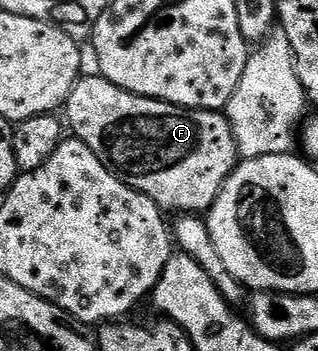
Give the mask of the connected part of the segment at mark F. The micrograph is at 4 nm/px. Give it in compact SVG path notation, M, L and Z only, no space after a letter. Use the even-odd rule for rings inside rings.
M84 75L73 86L65 105L66 123L74 139L85 142L106 168L120 176L133 190L145 194L167 214L203 214L211 209L223 183L240 163L239 143L223 112L173 106L113 86L103 76Z

